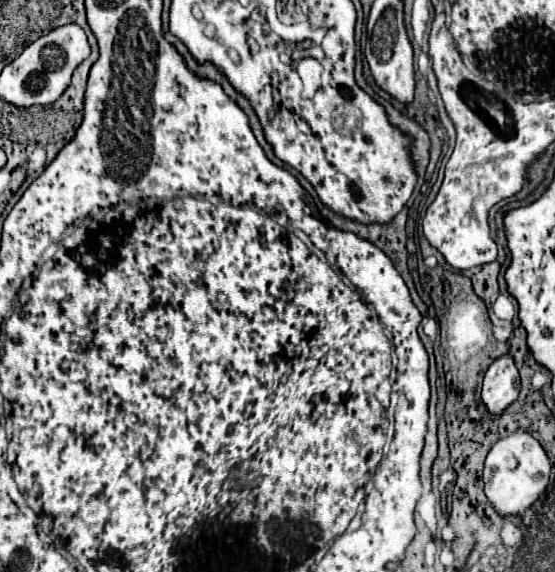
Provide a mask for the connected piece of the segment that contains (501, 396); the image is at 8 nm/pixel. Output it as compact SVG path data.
M510 354L498 356L484 374L482 400L492 414L504 412L520 392L520 374Z

